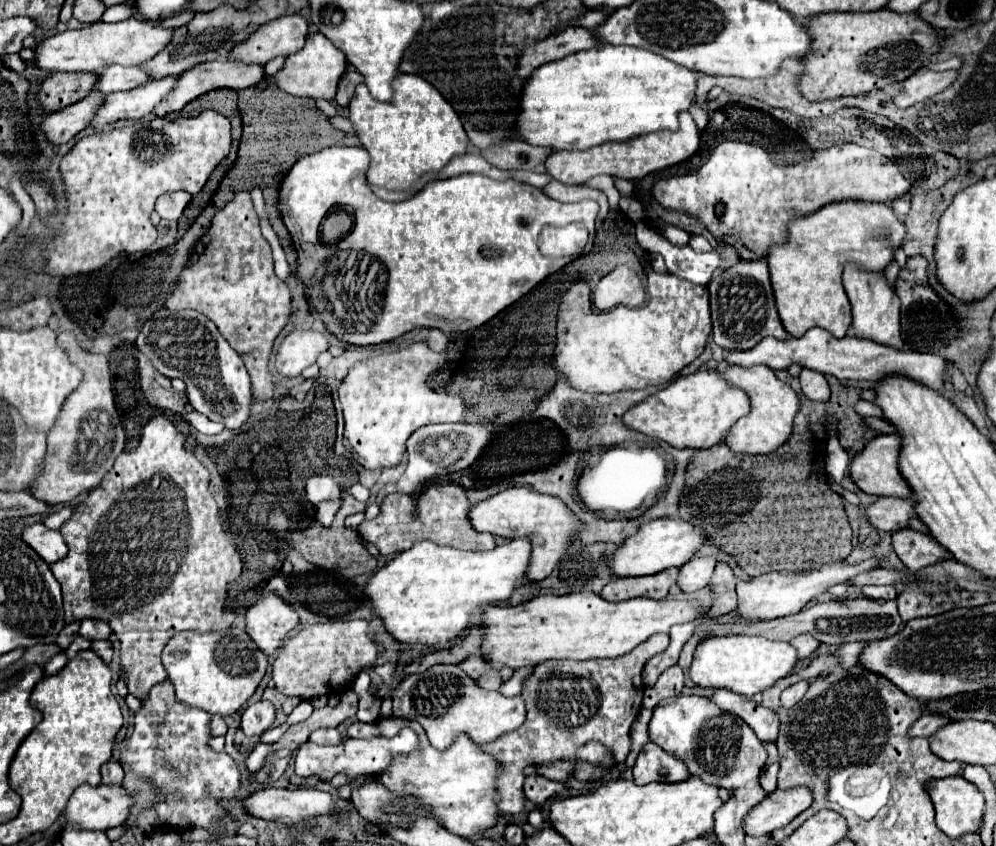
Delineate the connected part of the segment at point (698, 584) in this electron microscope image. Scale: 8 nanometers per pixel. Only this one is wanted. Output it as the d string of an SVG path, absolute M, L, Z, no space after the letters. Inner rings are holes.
M691 558L687 564L683 564L679 568L677 586L683 592L693 594L693 592L697 592L697 590L701 590L701 588L705 588L709 584L713 568L715 568L713 558Z

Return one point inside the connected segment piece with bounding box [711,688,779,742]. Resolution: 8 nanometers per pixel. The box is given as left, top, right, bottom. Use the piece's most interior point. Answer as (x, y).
(765, 724)

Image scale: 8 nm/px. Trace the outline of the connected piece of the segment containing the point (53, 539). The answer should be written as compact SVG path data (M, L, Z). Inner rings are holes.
M33 524L29 528L23 530L21 538L47 562L55 562L61 560L63 556L67 556L67 544L63 540L63 536L57 530L49 530L43 524Z

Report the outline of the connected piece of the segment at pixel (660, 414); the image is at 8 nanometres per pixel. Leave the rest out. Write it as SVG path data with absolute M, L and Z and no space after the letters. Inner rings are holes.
M699 370L695 374L675 378L663 390L631 406L623 414L623 424L635 432L665 440L673 448L703 450L719 444L723 432L727 432L745 414L749 414L747 394L727 386L717 370Z

